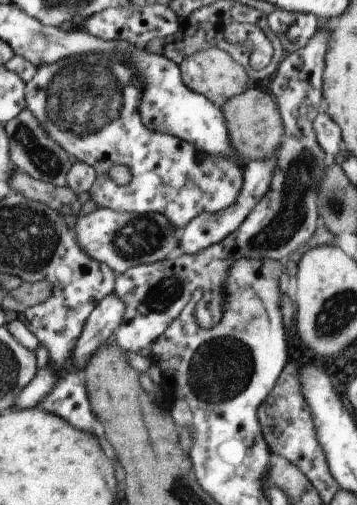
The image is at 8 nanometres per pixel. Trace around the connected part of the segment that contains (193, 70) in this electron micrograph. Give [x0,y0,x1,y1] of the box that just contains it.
[178,46,247,106]

